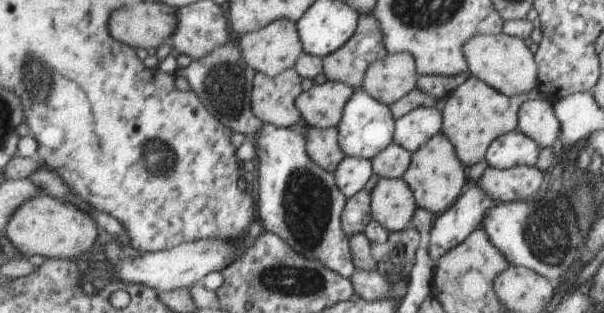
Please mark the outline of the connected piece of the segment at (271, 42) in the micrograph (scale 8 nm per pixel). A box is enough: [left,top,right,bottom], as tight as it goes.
[238,18,301,78]

